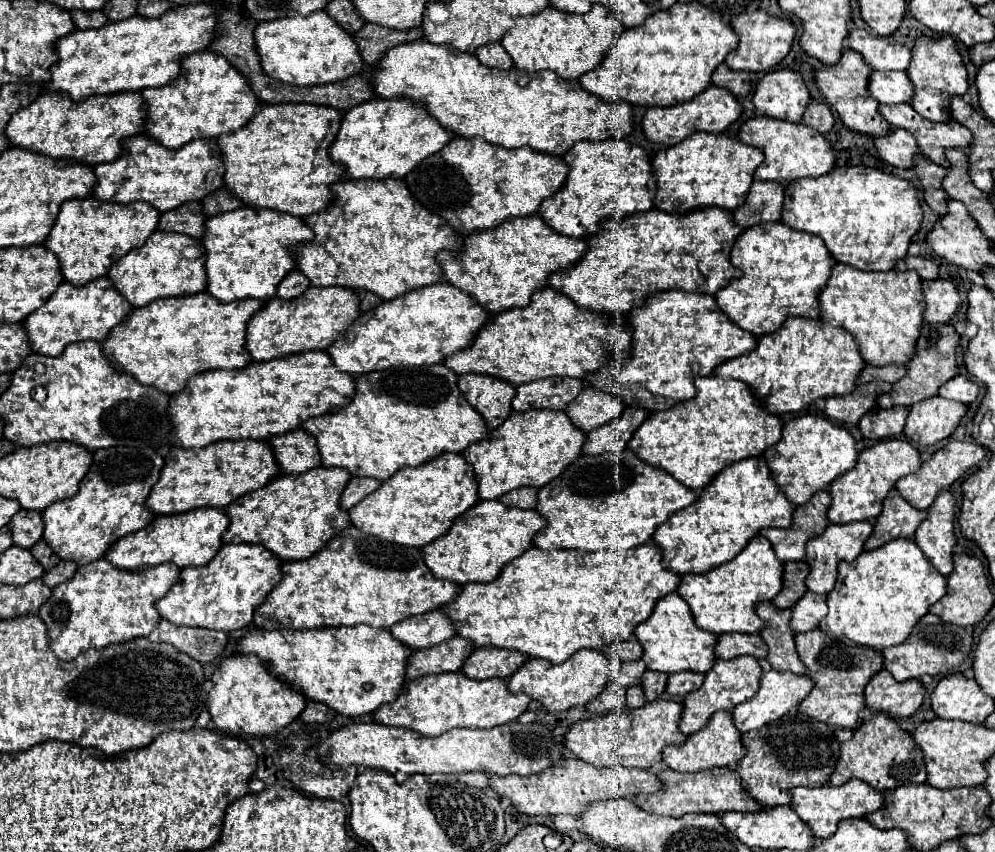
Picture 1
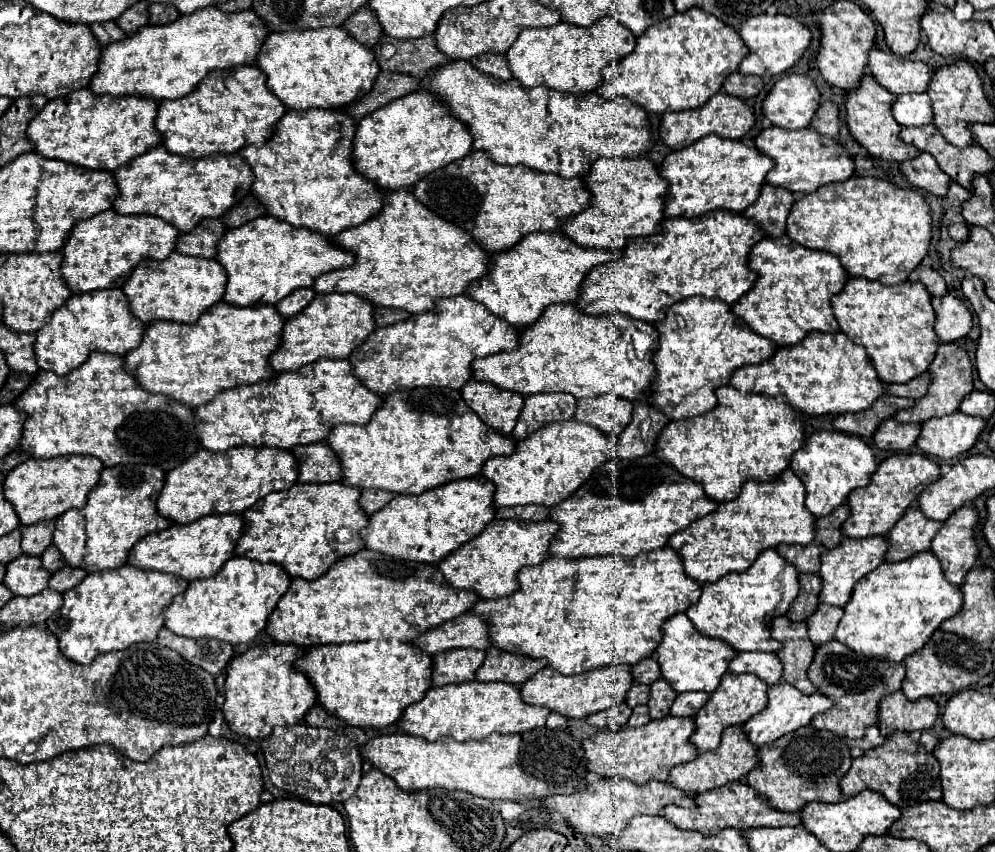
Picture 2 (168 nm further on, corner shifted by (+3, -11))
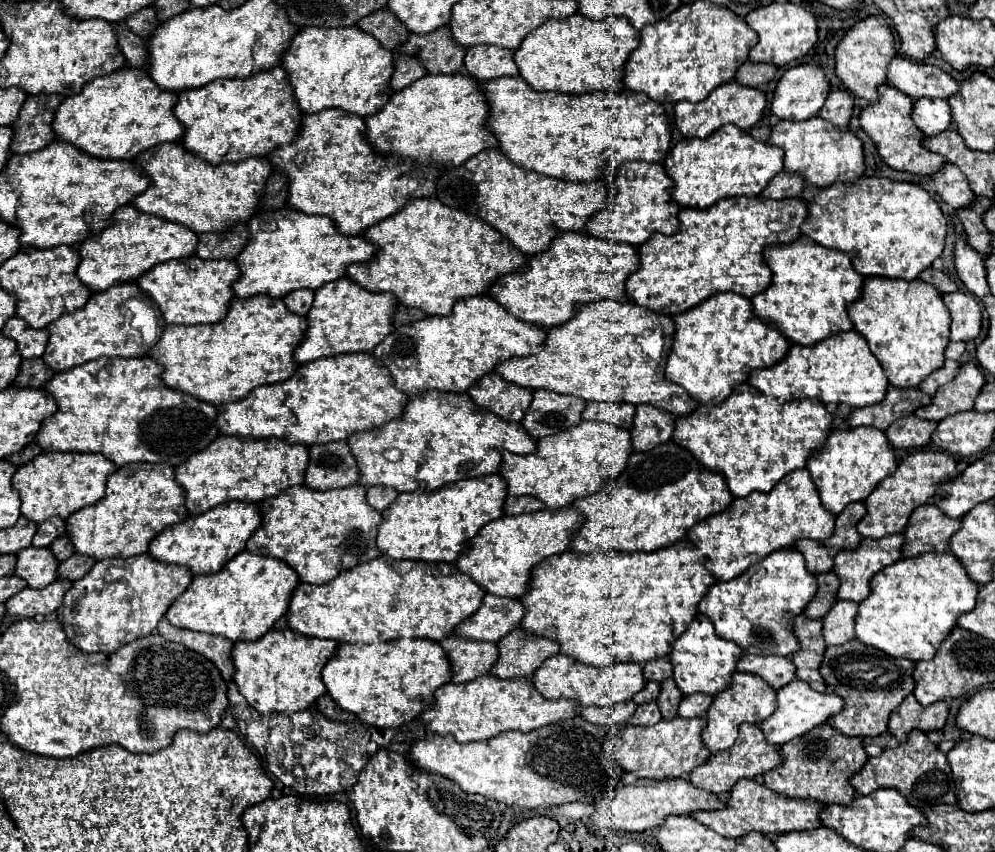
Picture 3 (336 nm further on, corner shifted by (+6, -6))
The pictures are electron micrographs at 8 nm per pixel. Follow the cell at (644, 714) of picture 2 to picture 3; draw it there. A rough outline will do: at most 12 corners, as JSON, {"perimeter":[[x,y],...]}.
{"perimeter":[[656,703],[638,705],[630,725],[656,725],[662,719]]}

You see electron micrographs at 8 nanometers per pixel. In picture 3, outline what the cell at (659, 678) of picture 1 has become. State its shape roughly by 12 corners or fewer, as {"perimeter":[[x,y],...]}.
{"perimeter":[[666,679],[658,695],[664,719],[678,717],[682,691]]}

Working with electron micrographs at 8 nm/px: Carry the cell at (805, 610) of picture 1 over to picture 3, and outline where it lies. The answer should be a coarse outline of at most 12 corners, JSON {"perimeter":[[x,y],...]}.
{"perimeter":[[838,601],[822,619],[826,643],[856,639],[858,605]]}

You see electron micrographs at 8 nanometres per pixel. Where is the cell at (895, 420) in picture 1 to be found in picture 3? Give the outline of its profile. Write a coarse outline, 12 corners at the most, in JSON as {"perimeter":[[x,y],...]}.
{"perimeter":[[908,415],[886,435],[896,449],[916,449],[932,441],[936,421]]}

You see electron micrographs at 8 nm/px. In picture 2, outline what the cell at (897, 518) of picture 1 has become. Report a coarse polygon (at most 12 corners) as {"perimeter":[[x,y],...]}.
{"perimeter":[[909,506],[887,534],[885,562],[931,548],[941,522]]}

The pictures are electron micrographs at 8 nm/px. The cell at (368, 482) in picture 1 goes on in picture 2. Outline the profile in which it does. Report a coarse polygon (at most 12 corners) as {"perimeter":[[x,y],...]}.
{"perimeter":[[363,490],[359,506],[365,514],[383,508],[395,494]]}

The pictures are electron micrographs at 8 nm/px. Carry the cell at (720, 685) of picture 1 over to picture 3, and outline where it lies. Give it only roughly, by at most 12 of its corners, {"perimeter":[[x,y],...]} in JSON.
{"perimeter":[[736,673],[714,695],[702,741],[710,753],[734,745],[742,723],[776,711],[762,677]]}

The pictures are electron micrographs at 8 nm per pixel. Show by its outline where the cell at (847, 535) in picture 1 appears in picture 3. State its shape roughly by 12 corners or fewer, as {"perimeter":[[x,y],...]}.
{"perimeter":[[904,535],[840,551],[838,599],[864,601],[870,579],[902,557]]}

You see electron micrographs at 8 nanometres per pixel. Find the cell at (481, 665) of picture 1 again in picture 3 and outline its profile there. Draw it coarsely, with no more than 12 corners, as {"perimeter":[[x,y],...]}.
{"perimeter":[[516,629],[498,641],[492,675],[532,677],[560,645]]}

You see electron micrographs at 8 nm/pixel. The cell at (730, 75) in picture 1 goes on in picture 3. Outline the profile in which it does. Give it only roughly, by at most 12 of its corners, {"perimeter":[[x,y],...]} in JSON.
{"perimeter":[[746,61],[736,73],[742,85],[764,89],[778,67]]}

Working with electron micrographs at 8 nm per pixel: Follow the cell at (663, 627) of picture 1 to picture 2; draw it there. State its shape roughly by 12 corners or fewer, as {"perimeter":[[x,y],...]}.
{"perimeter":[[685,614],[661,626],[655,658],[679,692],[713,692],[735,650]]}

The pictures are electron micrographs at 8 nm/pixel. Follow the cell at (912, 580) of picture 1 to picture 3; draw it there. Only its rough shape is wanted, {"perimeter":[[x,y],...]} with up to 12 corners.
{"perimeter":[[952,553],[872,577],[856,637],[928,661],[976,607]]}

